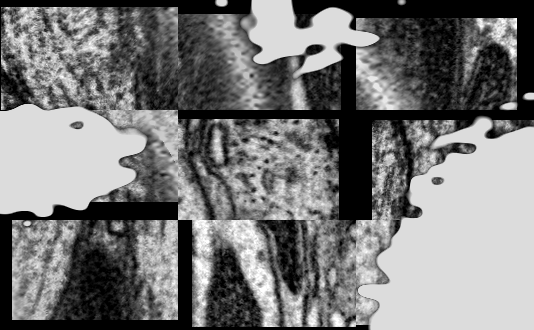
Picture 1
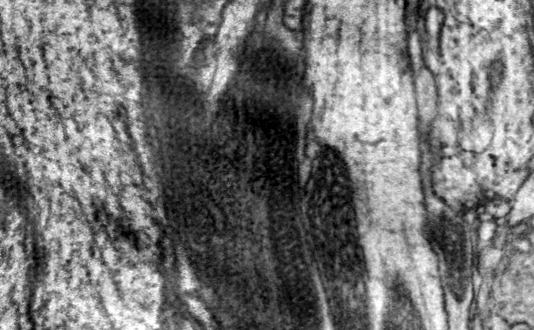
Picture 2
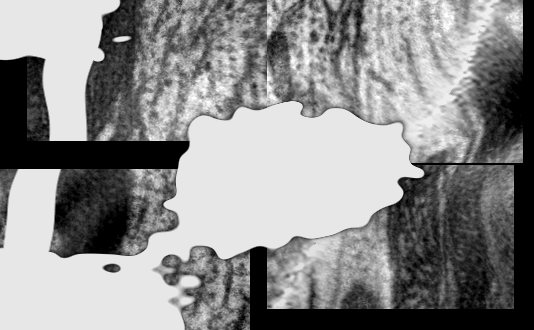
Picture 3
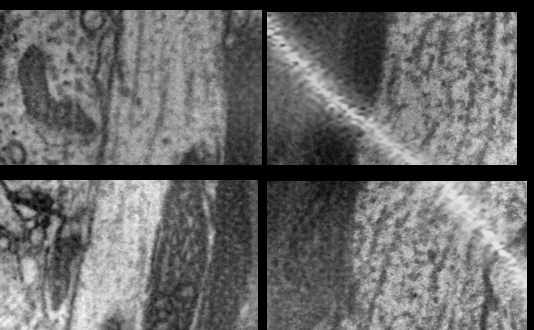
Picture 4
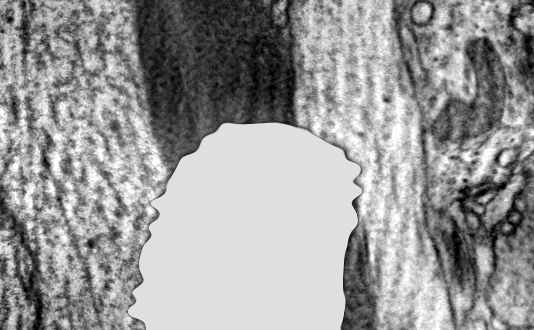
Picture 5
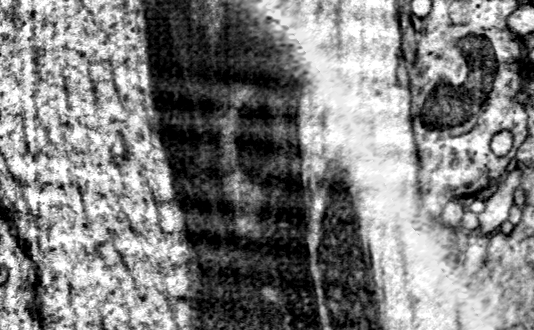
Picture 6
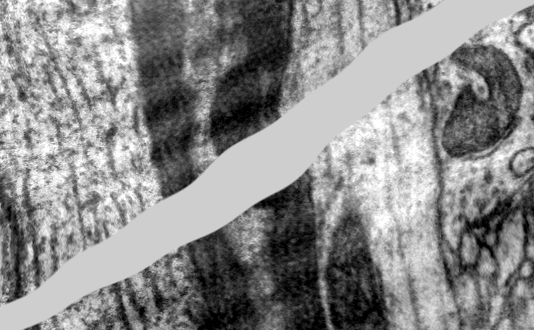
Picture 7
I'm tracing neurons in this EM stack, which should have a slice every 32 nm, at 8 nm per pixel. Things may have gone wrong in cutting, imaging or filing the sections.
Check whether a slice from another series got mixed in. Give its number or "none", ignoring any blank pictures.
none

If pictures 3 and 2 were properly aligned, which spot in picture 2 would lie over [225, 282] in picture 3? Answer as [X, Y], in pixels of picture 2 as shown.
[35, 104]

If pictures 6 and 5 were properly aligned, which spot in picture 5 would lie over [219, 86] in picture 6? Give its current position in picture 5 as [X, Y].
[213, 79]

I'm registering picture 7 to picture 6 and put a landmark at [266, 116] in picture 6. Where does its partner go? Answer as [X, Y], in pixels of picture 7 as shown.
[250, 90]

